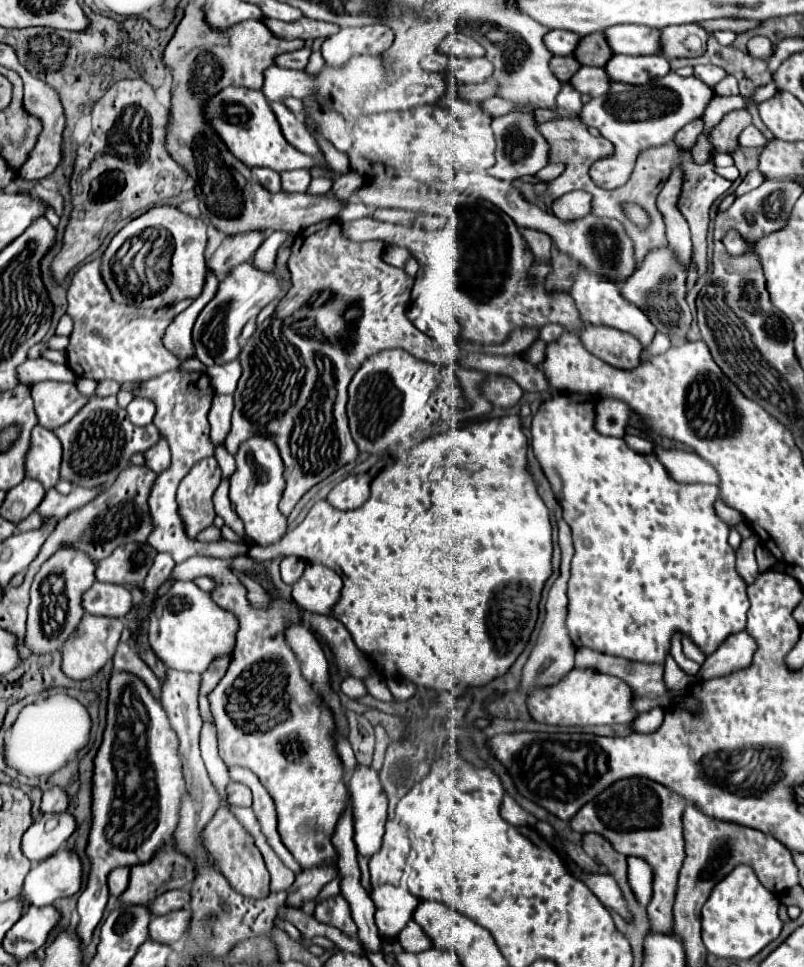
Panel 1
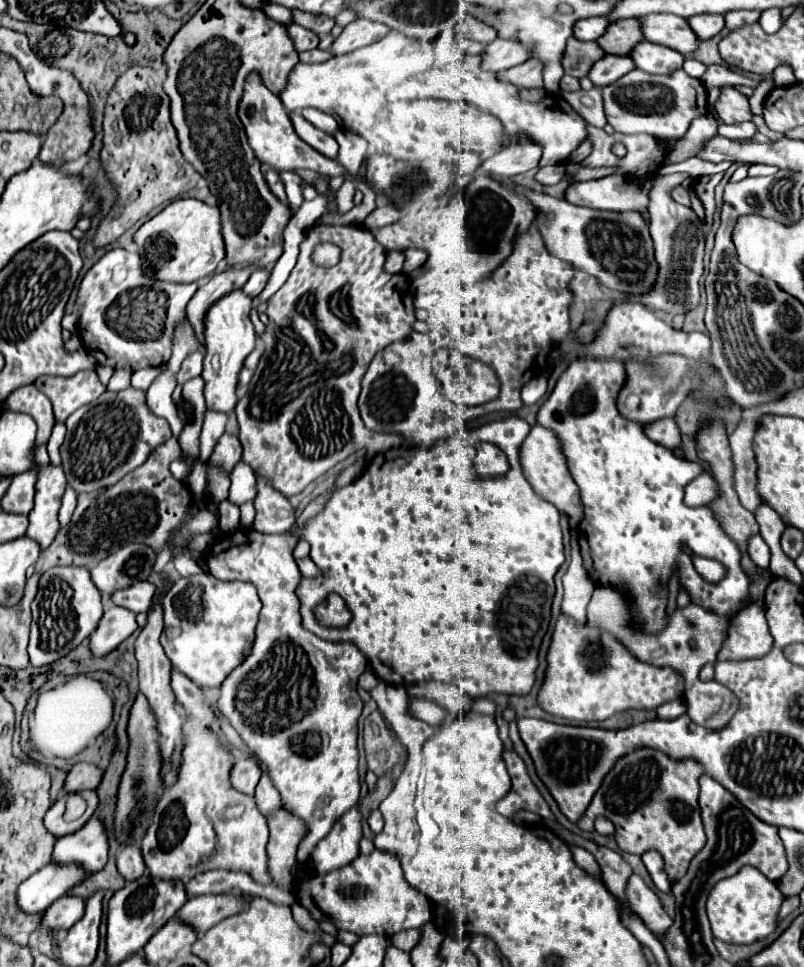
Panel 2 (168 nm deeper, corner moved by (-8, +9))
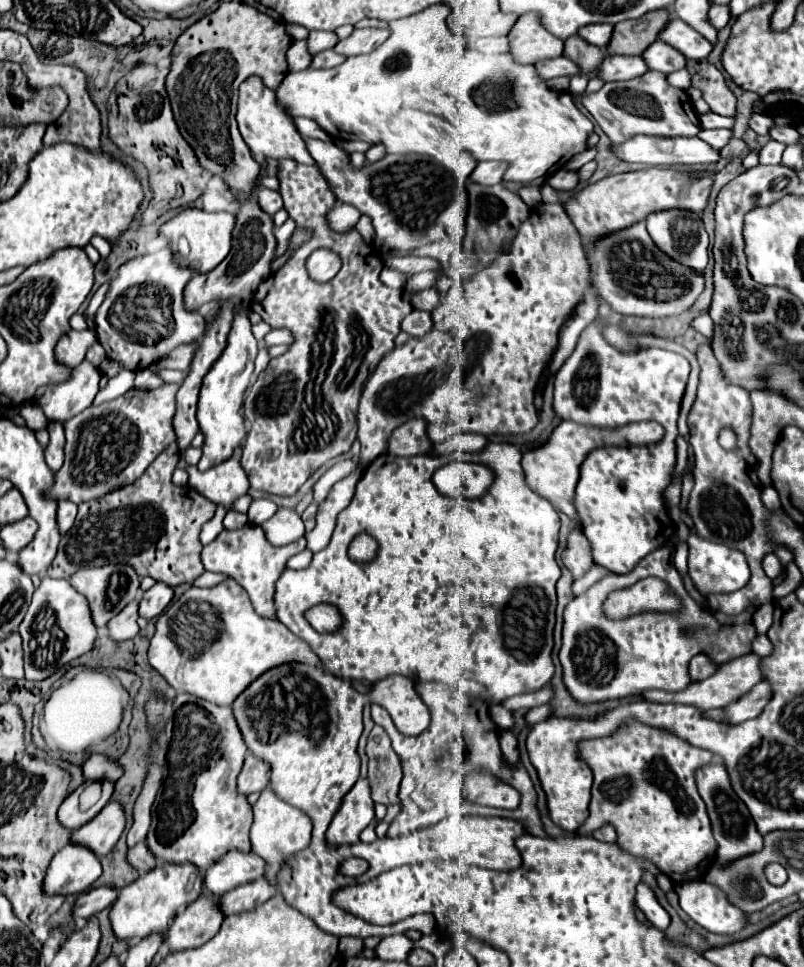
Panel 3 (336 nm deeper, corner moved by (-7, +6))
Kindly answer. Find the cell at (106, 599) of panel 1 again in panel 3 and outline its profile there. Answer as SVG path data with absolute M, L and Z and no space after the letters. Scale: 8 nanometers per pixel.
M154 584L148 592L142 594L140 616L146 620L160 616L172 598L174 598L174 590L168 584Z

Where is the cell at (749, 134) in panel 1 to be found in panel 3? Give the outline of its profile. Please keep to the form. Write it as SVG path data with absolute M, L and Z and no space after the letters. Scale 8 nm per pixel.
M700 130L696 134L698 138L702 138L706 144L710 144L714 150L720 150L722 146L728 144L728 140L732 138L732 132L730 130Z

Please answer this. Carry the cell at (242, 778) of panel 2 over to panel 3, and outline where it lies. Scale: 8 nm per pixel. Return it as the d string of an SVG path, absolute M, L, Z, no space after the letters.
M248 752L244 768L238 776L238 792L246 796L252 792L262 792L268 786L268 782L270 782L270 766Z

